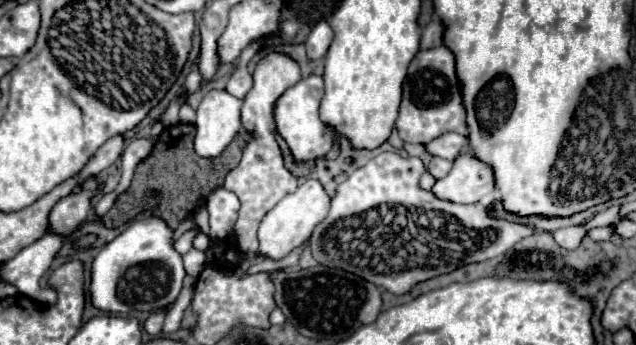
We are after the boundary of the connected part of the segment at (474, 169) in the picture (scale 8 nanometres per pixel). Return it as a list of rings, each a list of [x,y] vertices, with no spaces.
[[[464,148],[460,154],[458,154],[458,160],[454,160],[452,164],[452,170],[448,172],[448,176],[436,180],[436,184],[432,186],[432,192],[434,196],[438,196],[440,200],[450,200],[450,202],[456,202],[456,204],[481,204],[492,207],[488,208],[488,214],[493,218],[502,218],[508,221],[513,221],[522,224],[524,218],[508,214],[502,208],[500,202],[495,202],[494,199],[500,198],[500,192],[498,192],[494,180],[492,180],[492,172],[486,164],[482,164],[480,160],[472,158],[472,154],[468,152],[468,148]]]

